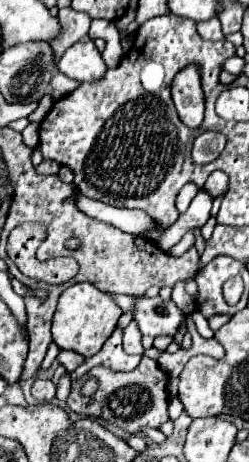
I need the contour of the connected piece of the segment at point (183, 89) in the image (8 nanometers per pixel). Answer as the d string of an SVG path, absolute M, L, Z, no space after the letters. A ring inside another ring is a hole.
M191 64L177 73L171 85L171 95L181 121L187 127L199 127L203 121L203 89L201 89L200 67Z

